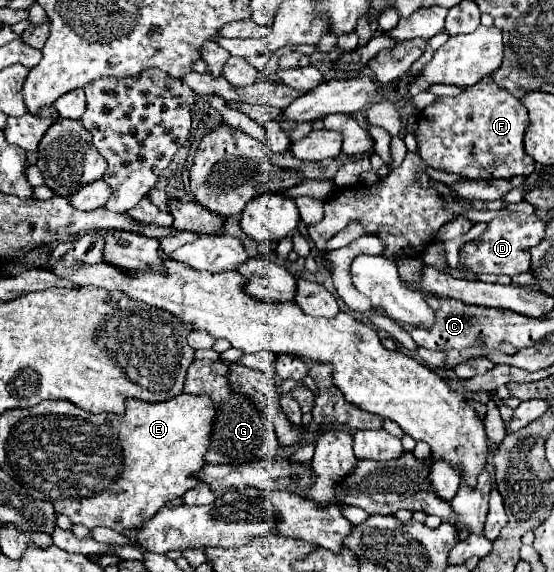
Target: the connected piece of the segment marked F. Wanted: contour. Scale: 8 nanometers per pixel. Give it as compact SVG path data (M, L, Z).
M486 76L478 84L464 88L460 96L440 98L418 114L418 154L428 166L468 180L528 176L534 172L534 160L522 146L526 126L530 126L530 120L522 102L494 86L494 80Z

